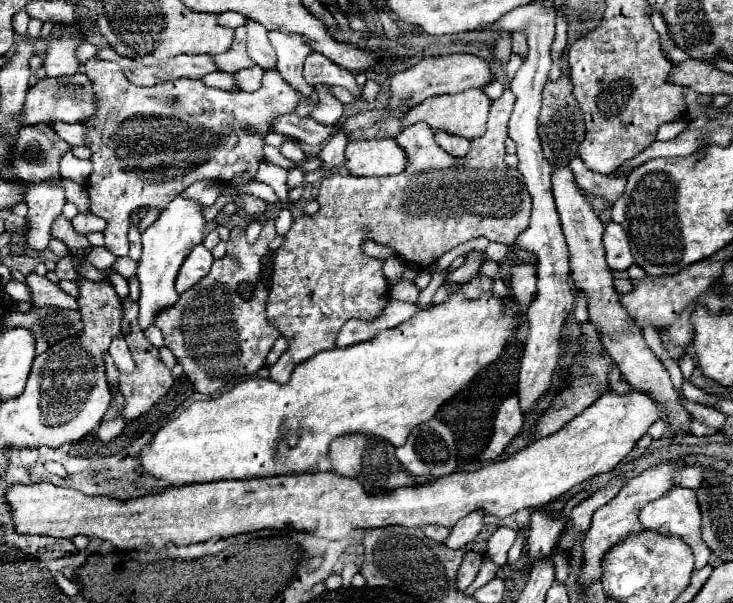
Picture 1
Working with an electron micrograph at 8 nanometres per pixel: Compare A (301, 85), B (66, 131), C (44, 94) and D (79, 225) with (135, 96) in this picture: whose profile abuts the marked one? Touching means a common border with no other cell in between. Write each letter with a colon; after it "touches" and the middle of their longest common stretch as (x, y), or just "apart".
A: touches (286, 81)
B: touches (88, 132)
C: touches (94, 94)
D: touches (102, 218)

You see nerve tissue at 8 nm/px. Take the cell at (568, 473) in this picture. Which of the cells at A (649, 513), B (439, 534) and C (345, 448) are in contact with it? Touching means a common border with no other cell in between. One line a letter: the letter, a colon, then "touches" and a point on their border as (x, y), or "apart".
A: apart
B: touches (437, 525)
C: touches (364, 489)

